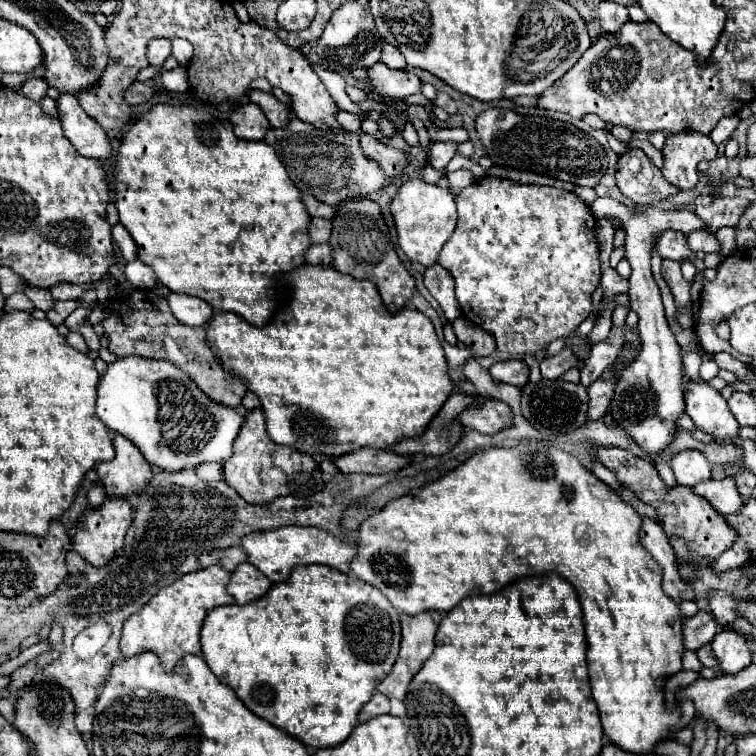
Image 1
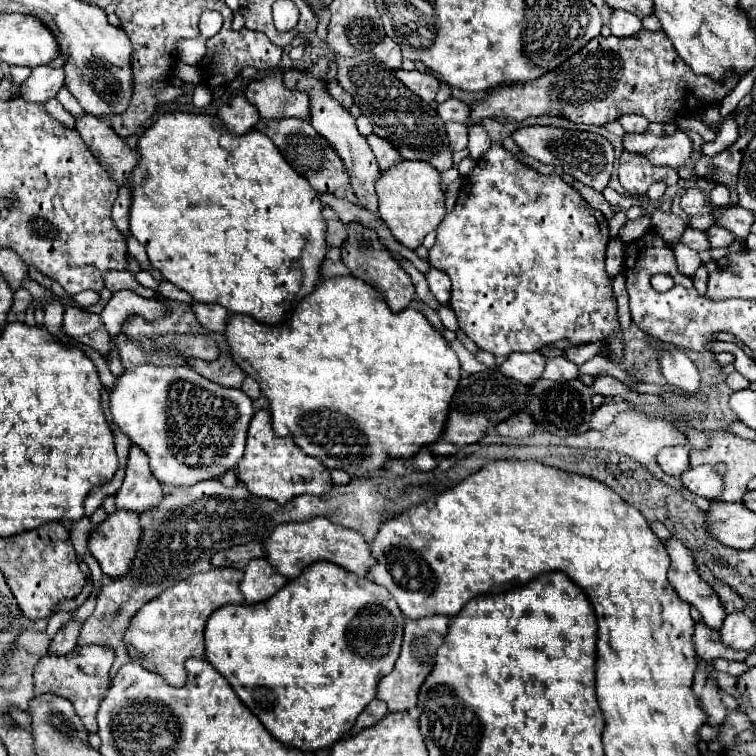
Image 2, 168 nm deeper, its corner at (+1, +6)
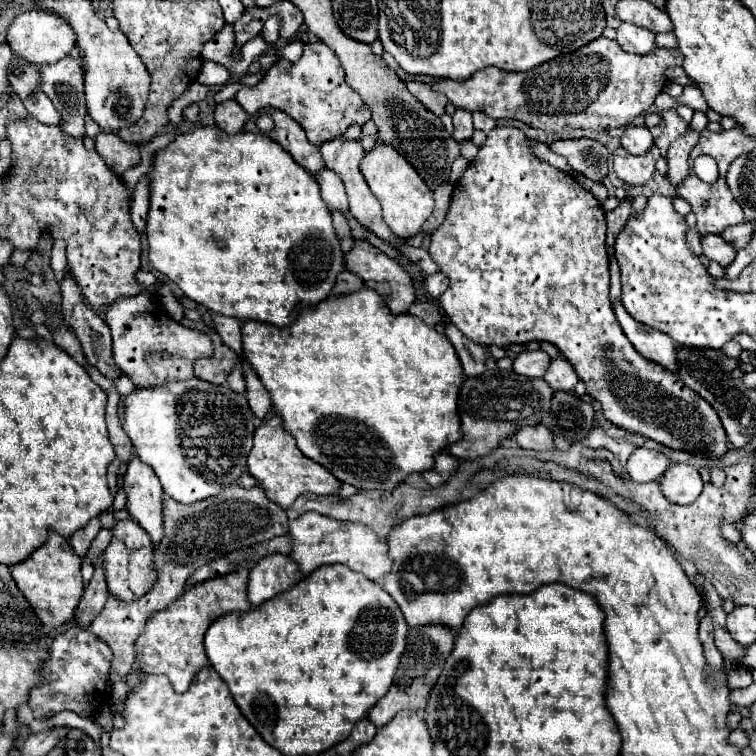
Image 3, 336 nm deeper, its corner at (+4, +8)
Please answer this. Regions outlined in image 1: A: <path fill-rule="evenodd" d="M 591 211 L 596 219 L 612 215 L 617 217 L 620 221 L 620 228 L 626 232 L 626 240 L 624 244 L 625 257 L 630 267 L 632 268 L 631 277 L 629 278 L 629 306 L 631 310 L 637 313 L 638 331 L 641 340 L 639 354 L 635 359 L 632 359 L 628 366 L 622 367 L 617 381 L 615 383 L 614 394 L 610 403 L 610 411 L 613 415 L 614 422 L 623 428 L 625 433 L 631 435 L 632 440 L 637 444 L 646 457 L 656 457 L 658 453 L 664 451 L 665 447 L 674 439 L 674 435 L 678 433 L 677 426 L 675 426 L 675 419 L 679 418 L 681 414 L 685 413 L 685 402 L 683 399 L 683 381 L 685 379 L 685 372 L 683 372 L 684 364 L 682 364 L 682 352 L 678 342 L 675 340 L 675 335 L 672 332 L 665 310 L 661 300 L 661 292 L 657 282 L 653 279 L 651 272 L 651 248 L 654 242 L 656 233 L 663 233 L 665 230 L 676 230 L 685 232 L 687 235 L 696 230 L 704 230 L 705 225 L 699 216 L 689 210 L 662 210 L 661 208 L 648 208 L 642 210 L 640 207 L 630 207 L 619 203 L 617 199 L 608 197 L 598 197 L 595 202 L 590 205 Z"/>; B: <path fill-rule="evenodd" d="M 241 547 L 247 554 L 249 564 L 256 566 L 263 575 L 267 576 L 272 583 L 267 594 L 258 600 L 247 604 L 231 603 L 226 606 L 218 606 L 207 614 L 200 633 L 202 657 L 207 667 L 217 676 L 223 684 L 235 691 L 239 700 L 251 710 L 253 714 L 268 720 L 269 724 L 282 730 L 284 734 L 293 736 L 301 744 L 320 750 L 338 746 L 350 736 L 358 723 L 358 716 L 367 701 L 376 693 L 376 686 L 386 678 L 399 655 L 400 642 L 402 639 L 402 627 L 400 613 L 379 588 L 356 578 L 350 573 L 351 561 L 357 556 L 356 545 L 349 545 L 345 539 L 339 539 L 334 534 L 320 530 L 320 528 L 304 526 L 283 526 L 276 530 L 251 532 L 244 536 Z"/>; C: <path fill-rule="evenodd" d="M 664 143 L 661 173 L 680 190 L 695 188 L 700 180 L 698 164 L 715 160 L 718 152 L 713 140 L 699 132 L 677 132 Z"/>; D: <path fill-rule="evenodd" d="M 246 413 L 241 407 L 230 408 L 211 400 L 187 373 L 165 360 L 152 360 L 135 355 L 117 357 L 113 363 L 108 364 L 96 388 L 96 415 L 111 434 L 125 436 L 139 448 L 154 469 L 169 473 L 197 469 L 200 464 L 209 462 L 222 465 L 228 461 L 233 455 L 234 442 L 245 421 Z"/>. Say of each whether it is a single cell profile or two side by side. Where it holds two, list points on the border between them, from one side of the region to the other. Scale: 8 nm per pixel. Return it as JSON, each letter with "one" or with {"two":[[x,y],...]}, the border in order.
{"A":"one","B":{"two":[[349,573],[334,569],[328,565],[311,563],[296,566],[286,579],[272,584]]},"C":"one","D":"one"}

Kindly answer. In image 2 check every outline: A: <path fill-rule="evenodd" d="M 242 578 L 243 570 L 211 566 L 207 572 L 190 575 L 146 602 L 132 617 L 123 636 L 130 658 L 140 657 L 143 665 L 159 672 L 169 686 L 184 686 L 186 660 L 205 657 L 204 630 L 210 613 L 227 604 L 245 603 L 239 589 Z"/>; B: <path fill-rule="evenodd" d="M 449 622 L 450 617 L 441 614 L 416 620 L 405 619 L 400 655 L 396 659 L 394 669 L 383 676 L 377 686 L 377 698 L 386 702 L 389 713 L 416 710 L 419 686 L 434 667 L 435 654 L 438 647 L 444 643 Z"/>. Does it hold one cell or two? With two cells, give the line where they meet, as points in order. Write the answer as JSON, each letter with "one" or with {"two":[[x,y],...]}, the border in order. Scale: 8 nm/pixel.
{"A":"one","B":"one"}

